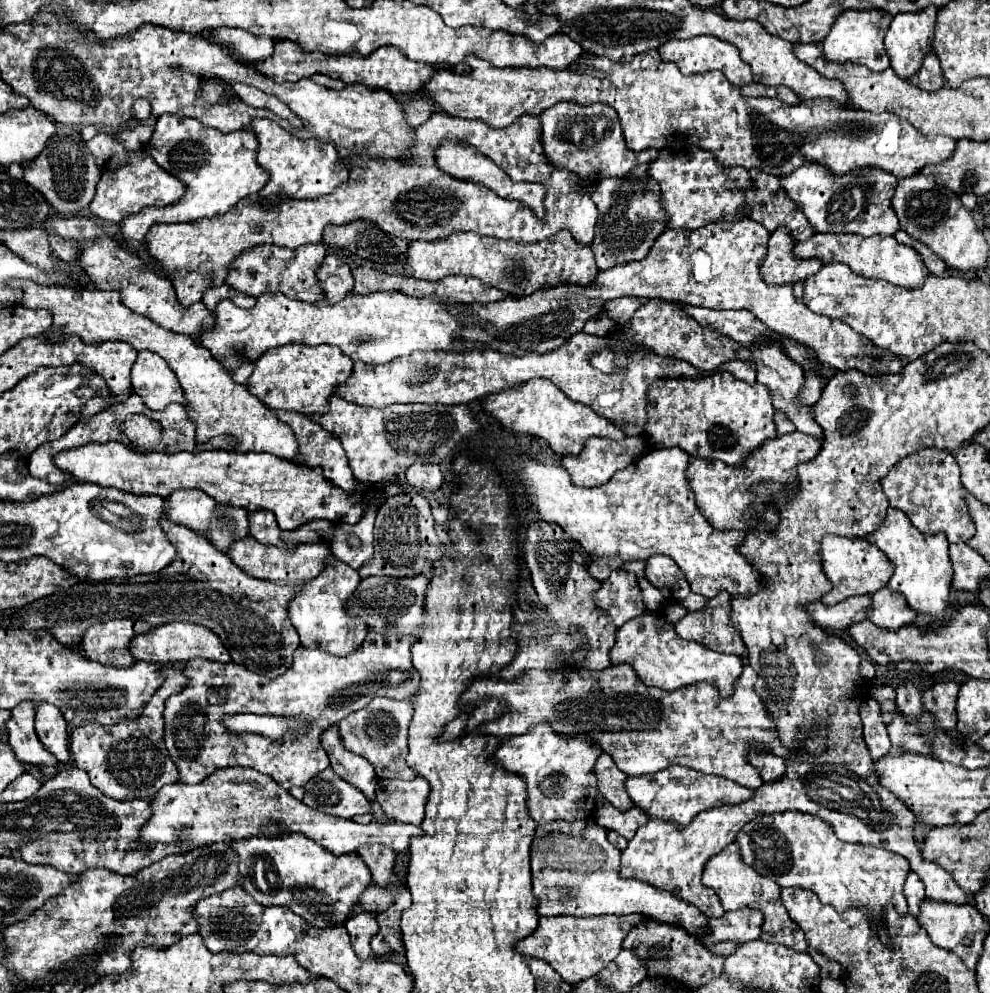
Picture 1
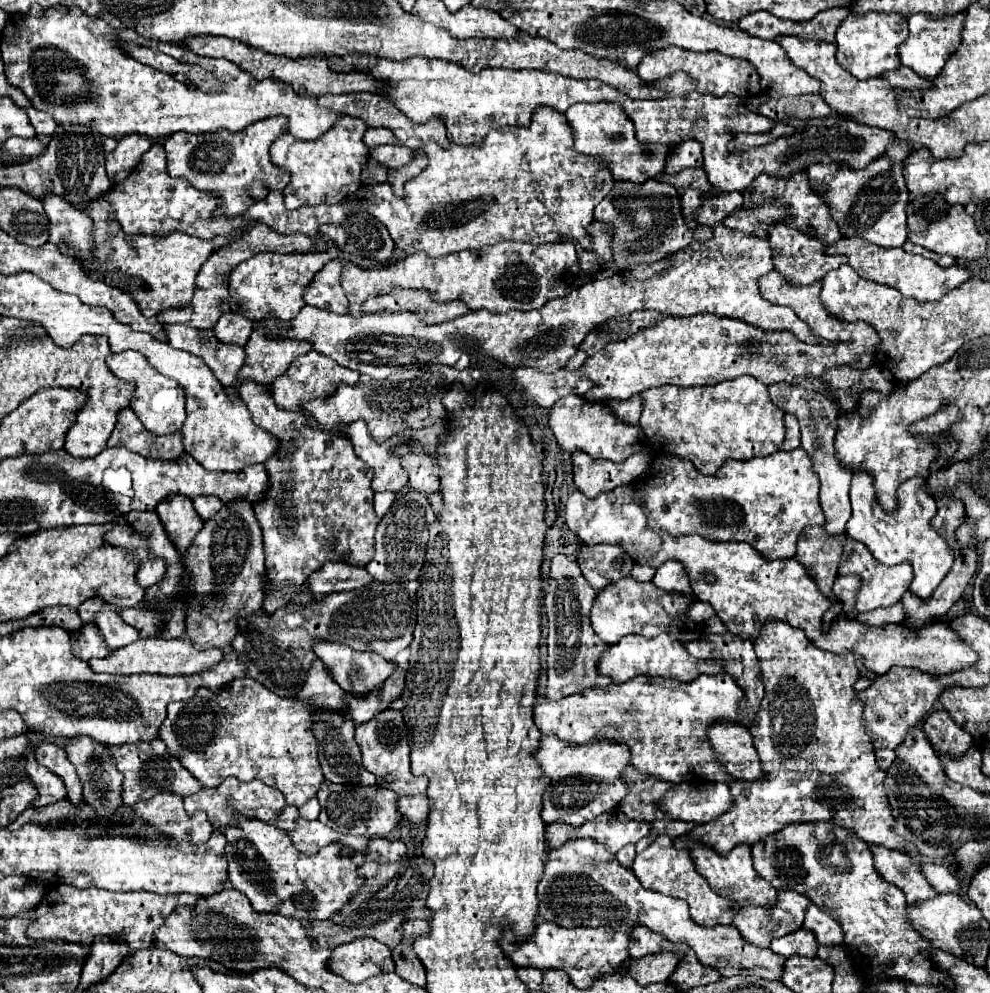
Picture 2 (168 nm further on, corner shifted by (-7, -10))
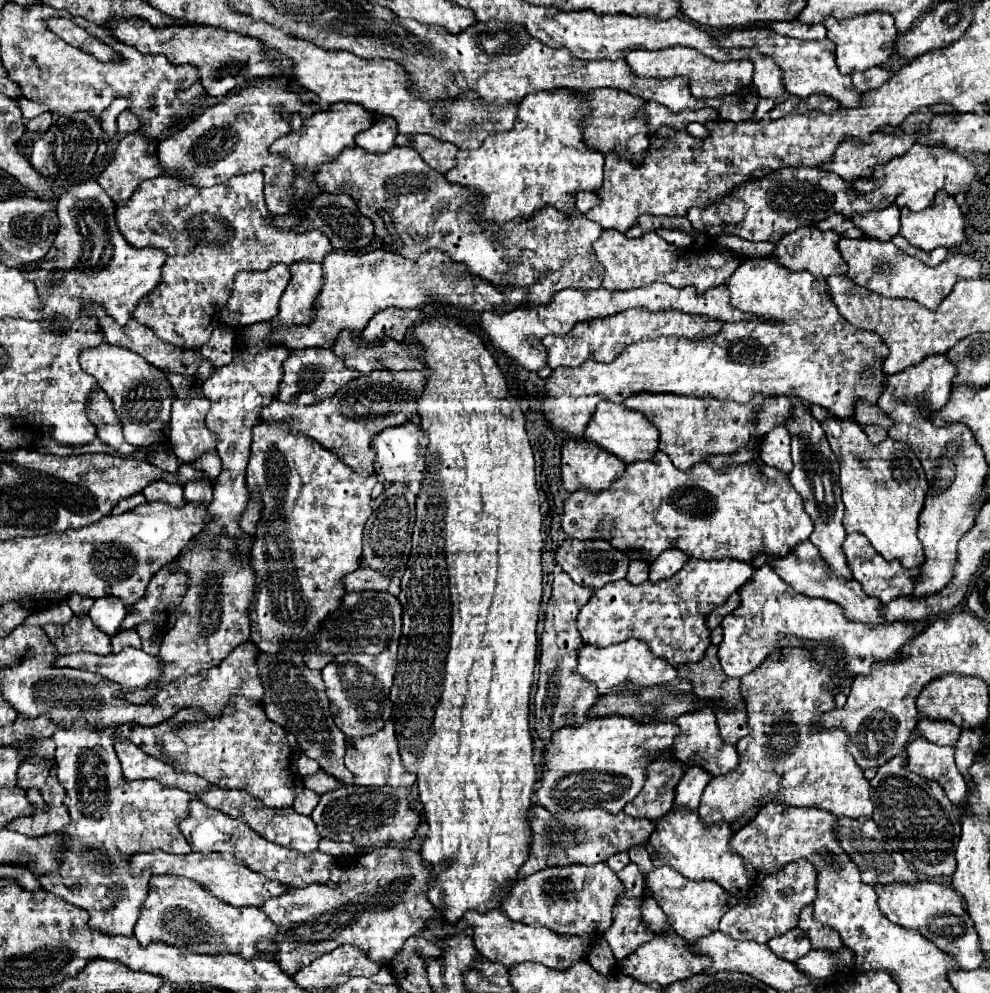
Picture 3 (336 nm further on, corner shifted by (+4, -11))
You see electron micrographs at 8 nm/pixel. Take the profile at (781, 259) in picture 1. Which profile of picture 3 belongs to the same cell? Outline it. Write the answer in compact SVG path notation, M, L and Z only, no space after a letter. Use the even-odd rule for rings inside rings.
M802 227L802 229L796 229L794 233L786 235L776 245L776 253L772 257L776 261L784 263L784 267L788 267L792 271L810 271L810 273L822 275L822 277L844 275L848 271L848 265L838 251L838 241L840 241L840 235L836 235L834 231L820 231L816 227Z

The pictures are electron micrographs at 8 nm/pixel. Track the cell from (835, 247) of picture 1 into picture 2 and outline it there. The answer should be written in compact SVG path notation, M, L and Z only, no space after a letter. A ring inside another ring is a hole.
M841 238L835 244L825 248L825 254L843 254L849 258L849 266L855 268L855 272L865 278L865 280L873 280L879 284L887 284L895 290L899 290L905 298L915 298L919 302L929 302L929 300L939 300L943 294L947 294L949 290L953 290L955 286L963 284L969 278L969 272L959 268L959 266L951 266L951 268L941 268L935 262L923 258L923 256L915 256L915 254L907 254L903 252L903 248L881 248L875 244L865 242L863 238Z

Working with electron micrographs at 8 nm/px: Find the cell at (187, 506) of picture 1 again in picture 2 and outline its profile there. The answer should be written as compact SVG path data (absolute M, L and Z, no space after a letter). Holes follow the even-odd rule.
M199 496L199 498L195 498L193 506L195 506L195 510L197 510L197 514L199 514L201 520L209 520L215 512L221 510L219 500L215 500L211 496Z

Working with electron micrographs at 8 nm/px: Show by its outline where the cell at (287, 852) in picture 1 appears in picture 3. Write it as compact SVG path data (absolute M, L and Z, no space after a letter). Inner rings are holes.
M192 797L192 799L190 799L188 809L190 809L188 817L186 817L184 821L180 821L178 827L180 827L180 831L184 833L184 837L186 837L192 845L196 845L194 851L198 851L198 853L212 853L212 851L214 851L214 853L222 853L222 855L230 853L230 855L234 855L242 865L246 865L248 869L260 873L260 875L266 877L266 879L278 881L278 883L282 883L282 885L288 885L290 889L294 889L294 887L306 887L306 885L312 885L312 883L326 883L326 885L330 883L330 885L334 885L334 883L330 881L330 867L332 867L332 863L334 863L334 857L324 855L324 853L320 853L320 851L312 851L312 853L304 855L304 853L300 853L300 851L294 851L294 849L288 849L288 847L270 843L270 841L264 839L262 835L254 833L254 831L252 831L248 825L244 825L242 821L232 819L232 817L228 817L228 815L216 811L216 809L208 809L198 797Z

